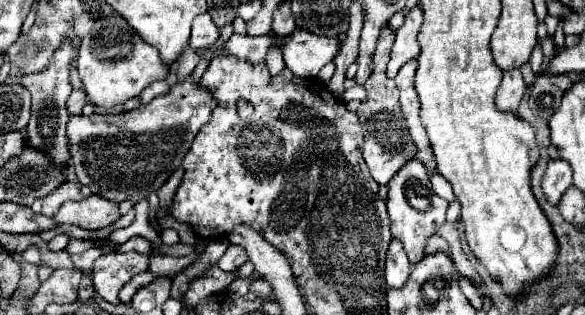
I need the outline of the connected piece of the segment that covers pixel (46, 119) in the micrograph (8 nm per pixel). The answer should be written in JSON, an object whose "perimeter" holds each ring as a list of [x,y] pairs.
{"perimeter":[[[69,36],[63,38],[61,48],[53,54],[53,58],[49,60],[49,66],[43,72],[37,74],[29,74],[29,76],[21,76],[21,84],[27,86],[27,90],[31,92],[33,98],[33,110],[31,112],[31,120],[27,126],[27,144],[31,144],[33,148],[45,150],[55,164],[61,164],[69,158],[69,150],[67,150],[67,134],[65,134],[65,126],[69,122],[69,114],[67,114],[67,96],[71,94],[71,84],[69,84],[69,72],[73,68],[73,54],[75,46],[71,42]]]}

